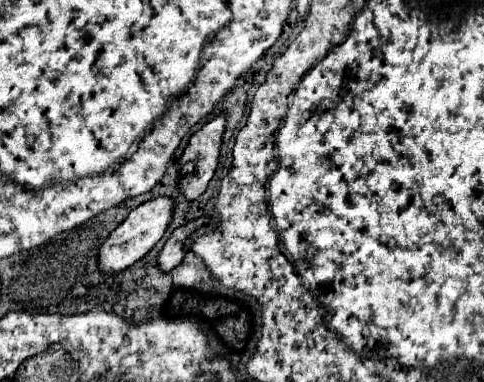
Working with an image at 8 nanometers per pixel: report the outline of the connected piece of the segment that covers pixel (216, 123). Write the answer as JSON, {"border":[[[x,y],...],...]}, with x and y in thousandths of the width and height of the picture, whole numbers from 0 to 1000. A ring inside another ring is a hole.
{"border":[[[452,298],[395,356],[370,419],[374,429],[370,492],[386,524],[411,518],[424,503],[428,482],[436,476],[452,429],[452,387],[465,330],[469,330],[469,304]]]}

